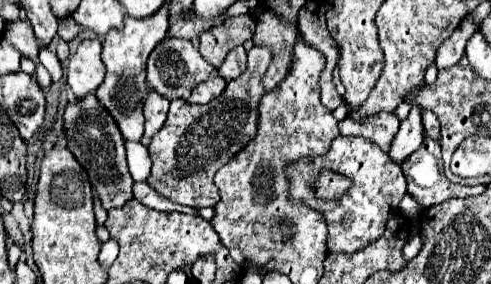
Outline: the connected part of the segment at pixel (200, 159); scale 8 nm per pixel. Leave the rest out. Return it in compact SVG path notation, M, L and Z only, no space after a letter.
M254 45L248 51L246 71L228 83L224 95L208 105L192 105L188 101L170 103L170 113L164 127L152 137L148 145L150 157L154 157L154 169L148 177L152 185L166 199L188 207L212 207L218 203L218 189L212 183L214 173L234 157L258 129L258 103L264 95L262 77L270 65L270 47Z

